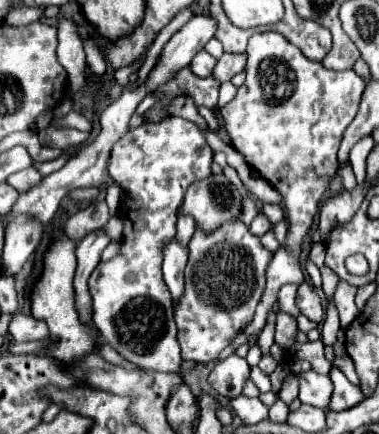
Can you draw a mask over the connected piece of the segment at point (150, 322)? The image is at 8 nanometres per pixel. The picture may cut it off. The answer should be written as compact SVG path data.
M166 117L160 123L142 123L140 127L130 129L112 147L110 175L118 179L128 195L124 197L118 213L124 221L124 241L120 253L108 263L100 263L88 279L88 289L92 295L92 323L100 329L104 341L108 341L120 355L148 371L178 371L180 347L176 339L172 295L162 279L162 245L176 235L176 213L182 205L184 193L190 183L210 175L210 163L212 149L208 147L202 131L196 123L182 117Z

